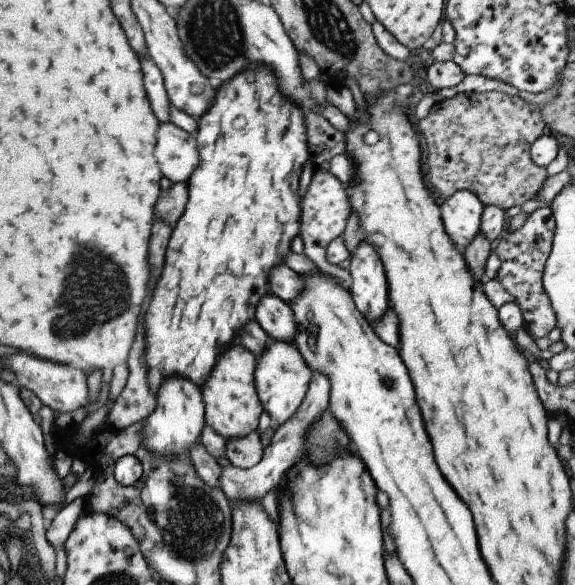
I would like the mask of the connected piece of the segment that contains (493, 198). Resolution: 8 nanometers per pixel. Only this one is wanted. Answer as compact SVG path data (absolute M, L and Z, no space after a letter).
M471 92L471 93L457 93L452 98L443 99L440 102L434 103L430 114L426 115L426 118L418 121L418 129L420 130L419 136L424 138L426 142L426 164L428 164L428 172L426 172L426 178L428 178L428 188L434 190L434 194L438 194L440 198L448 198L454 192L458 190L472 190L474 194L478 196L478 200L484 204L484 206L496 205L504 210L508 210L511 206L520 206L524 202L528 202L530 199L534 199L534 196L538 193L538 190L542 188L542 182L545 182L548 178L546 168L538 166L531 157L530 150L535 140L538 140L544 132L544 124L542 116L540 116L541 105L530 104L526 100L522 100L517 92L512 94L502 94L502 92Z

